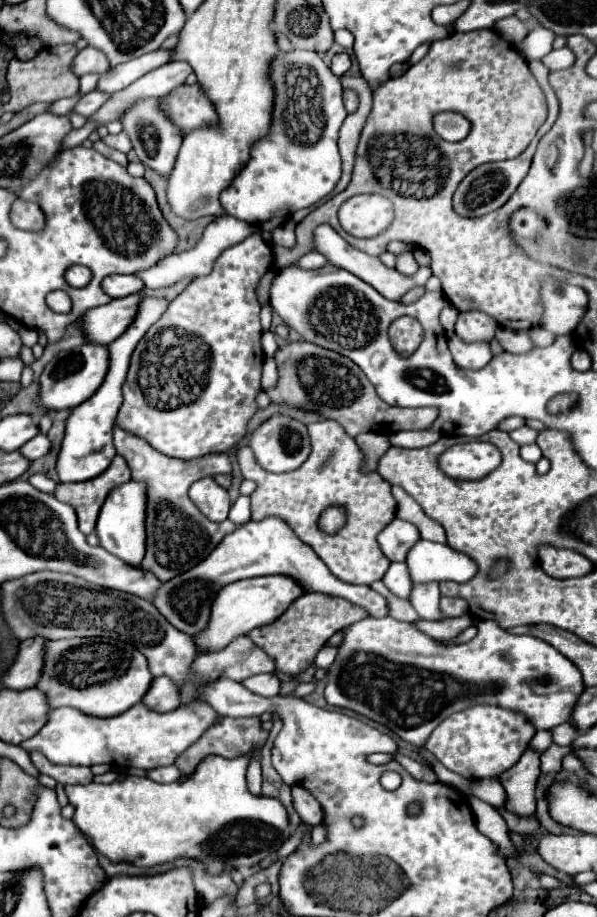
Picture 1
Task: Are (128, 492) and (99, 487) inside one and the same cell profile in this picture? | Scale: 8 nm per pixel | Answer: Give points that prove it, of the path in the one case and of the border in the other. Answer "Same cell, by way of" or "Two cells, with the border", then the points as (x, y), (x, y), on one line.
Two cells, with the border (95, 532), (97, 519), (107, 495), (116, 486), (122, 485), (132, 478)

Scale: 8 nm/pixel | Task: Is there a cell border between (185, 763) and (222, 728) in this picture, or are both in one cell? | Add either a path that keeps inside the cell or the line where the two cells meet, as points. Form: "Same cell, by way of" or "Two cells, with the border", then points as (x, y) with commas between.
Same cell, by way of (204, 744)

